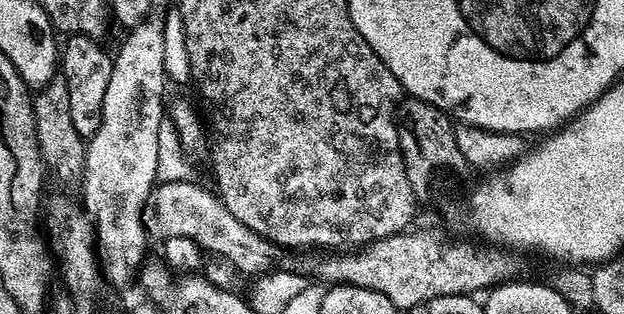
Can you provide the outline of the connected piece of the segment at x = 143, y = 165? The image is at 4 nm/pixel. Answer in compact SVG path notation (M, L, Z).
M146 19L128 30L124 35L125 42L118 47L113 57L113 74L111 83L107 83L107 95L103 95L101 122L99 131L88 138L86 151L85 175L85 205L92 221L101 221L105 229L101 236L95 239L99 250L99 261L107 263L135 263L140 266L147 257L147 251L141 248L141 226L145 221L137 221L137 209L145 206L149 193L155 188L157 181L156 164L158 162L158 136L167 117L167 107L161 103L165 95L167 78L165 75L165 39L161 30L160 20Z

